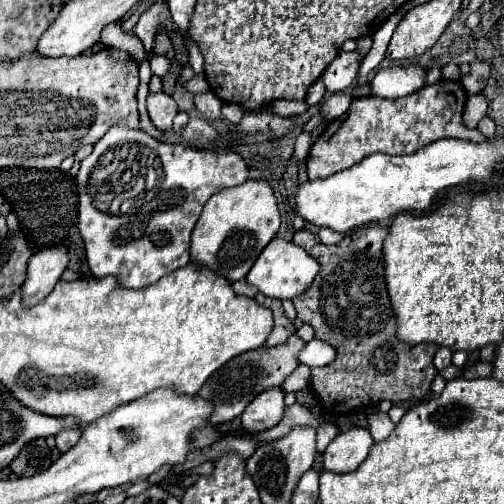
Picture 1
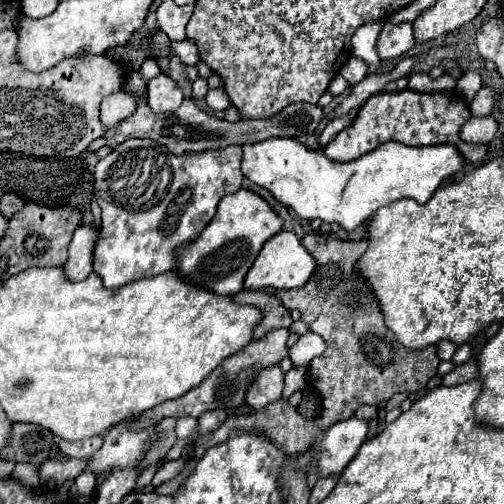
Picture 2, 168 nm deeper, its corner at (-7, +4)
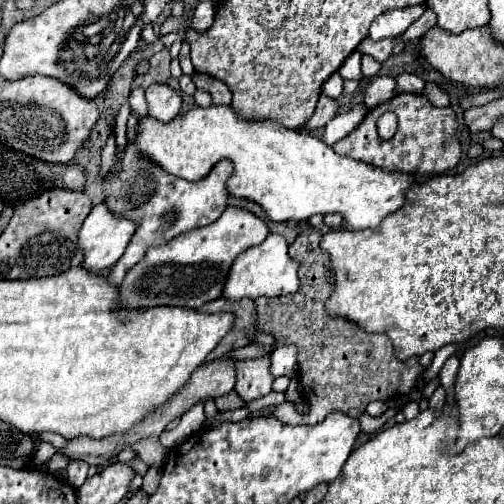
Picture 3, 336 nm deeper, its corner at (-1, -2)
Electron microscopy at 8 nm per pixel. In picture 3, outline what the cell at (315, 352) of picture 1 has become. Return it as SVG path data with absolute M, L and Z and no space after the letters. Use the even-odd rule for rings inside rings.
M294 345L276 347L270 355L270 361L272 361L270 371L274 377L280 377L280 375L292 377L298 371L298 349Z

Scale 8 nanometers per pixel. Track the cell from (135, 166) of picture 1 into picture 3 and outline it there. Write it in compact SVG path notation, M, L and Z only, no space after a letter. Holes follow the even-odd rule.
M134 131L128 133L130 143L126 147L126 153L122 155L122 169L116 173L110 173L102 181L104 205L108 207L108 211L112 211L114 215L126 217L138 225L136 235L130 239L124 255L118 259L118 263L114 263L114 267L106 275L106 281L114 287L122 285L126 273L144 259L148 249L168 243L180 233L186 233L190 229L214 223L222 215L222 211L228 207L230 193L226 189L226 181L234 173L232 171L234 167L230 161L220 161L200 181L186 181L186 179L174 177L166 173L162 167L156 167L156 163L144 157L140 151L136 151L132 133Z

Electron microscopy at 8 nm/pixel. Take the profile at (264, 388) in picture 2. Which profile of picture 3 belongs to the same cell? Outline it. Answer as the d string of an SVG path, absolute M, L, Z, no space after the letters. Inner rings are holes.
M246 359L236 363L236 391L242 401L254 401L272 391L270 359Z

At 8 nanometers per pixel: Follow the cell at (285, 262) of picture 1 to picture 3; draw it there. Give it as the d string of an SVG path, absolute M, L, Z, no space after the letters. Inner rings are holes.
M268 235L264 239L262 245L256 245L248 251L244 251L242 255L238 255L238 259L234 261L226 285L224 285L224 297L238 301L244 297L250 299L258 299L262 295L266 297L280 297L280 295L288 295L288 293L296 293L300 287L300 279L298 279L298 261L294 261L288 255L288 243L282 235Z

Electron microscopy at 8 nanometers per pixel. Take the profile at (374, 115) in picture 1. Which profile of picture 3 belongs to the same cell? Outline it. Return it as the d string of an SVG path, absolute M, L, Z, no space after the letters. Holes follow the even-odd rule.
M400 93L394 99L370 109L362 123L340 139L338 143L332 145L334 153L364 161L370 165L378 165L388 171L412 171L420 177L432 177L440 175L452 167L456 167L460 159L460 141L458 141L458 117L452 107L434 107L424 95L414 95L414 93ZM392 111L398 117L398 129L392 139L382 139L376 129L376 121L382 113Z

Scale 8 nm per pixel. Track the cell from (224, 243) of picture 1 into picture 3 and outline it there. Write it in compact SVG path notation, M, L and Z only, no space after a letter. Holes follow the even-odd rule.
M226 207L218 221L178 235L166 245L154 247L128 271L120 285L120 299L128 307L178 305L198 309L200 305L222 297L228 271L238 253L260 245L268 237L266 223L254 213L238 207Z

